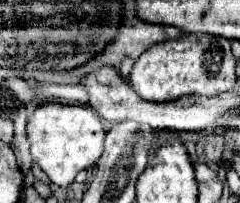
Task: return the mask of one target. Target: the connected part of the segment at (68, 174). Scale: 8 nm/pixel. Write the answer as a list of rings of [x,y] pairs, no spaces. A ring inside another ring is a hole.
[[[49,103],[35,109],[31,121],[27,123],[27,137],[31,143],[33,161],[39,163],[51,183],[67,187],[73,183],[79,171],[93,167],[103,155],[105,129],[99,115],[89,107]]]

